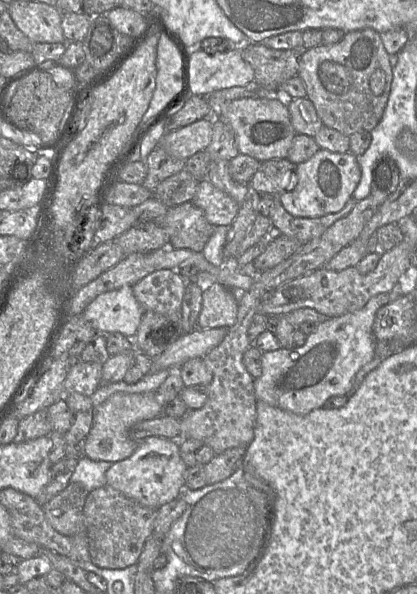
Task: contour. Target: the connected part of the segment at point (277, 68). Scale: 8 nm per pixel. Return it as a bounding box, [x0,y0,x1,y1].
[241,43,301,92]

